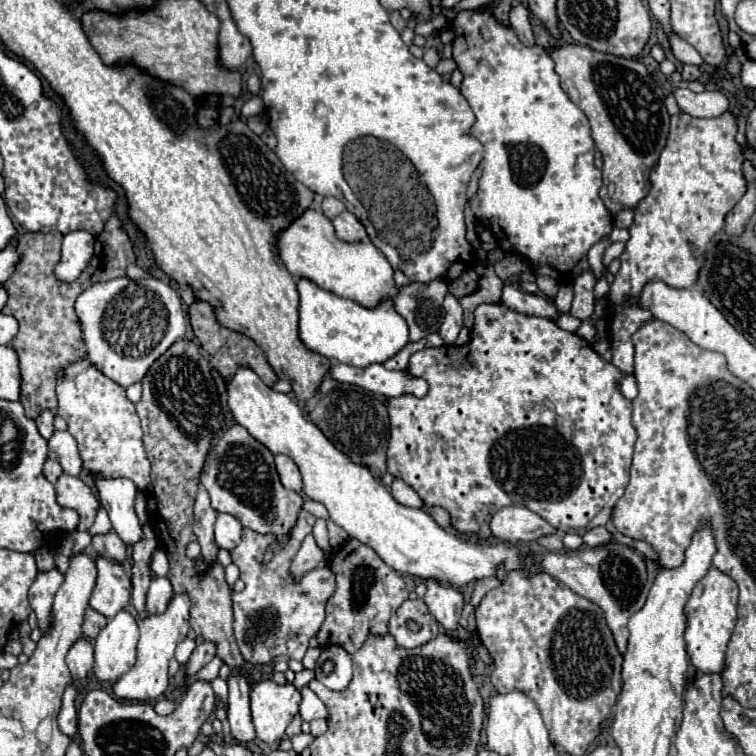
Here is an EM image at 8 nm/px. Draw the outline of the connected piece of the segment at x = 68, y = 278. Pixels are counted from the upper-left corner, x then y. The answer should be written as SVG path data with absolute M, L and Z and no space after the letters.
M68 232L62 240L62 256L54 266L54 276L60 282L74 282L88 266L94 254L94 236L90 232Z

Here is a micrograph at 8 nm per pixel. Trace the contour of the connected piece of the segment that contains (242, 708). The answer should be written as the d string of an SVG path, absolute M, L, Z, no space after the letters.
M232 674L228 678L228 722L236 742L252 744L256 740L254 724L250 720L250 684L244 674Z

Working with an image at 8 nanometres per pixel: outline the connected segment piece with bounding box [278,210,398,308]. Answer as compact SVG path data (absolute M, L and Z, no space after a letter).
M310 210L306 216L302 216L302 220L294 220L294 224L282 232L278 250L282 262L296 280L306 278L322 290L328 290L340 298L354 300L364 308L376 308L382 300L392 300L398 296L394 268L388 264L382 252L372 242L342 244L342 240L334 236L332 222L326 220L326 216L322 216L318 210Z

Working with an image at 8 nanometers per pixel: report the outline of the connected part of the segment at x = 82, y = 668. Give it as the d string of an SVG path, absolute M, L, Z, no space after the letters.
M84 636L74 644L74 648L70 648L66 656L66 664L72 674L72 684L76 686L78 692L84 692L92 664L94 664L94 648Z

